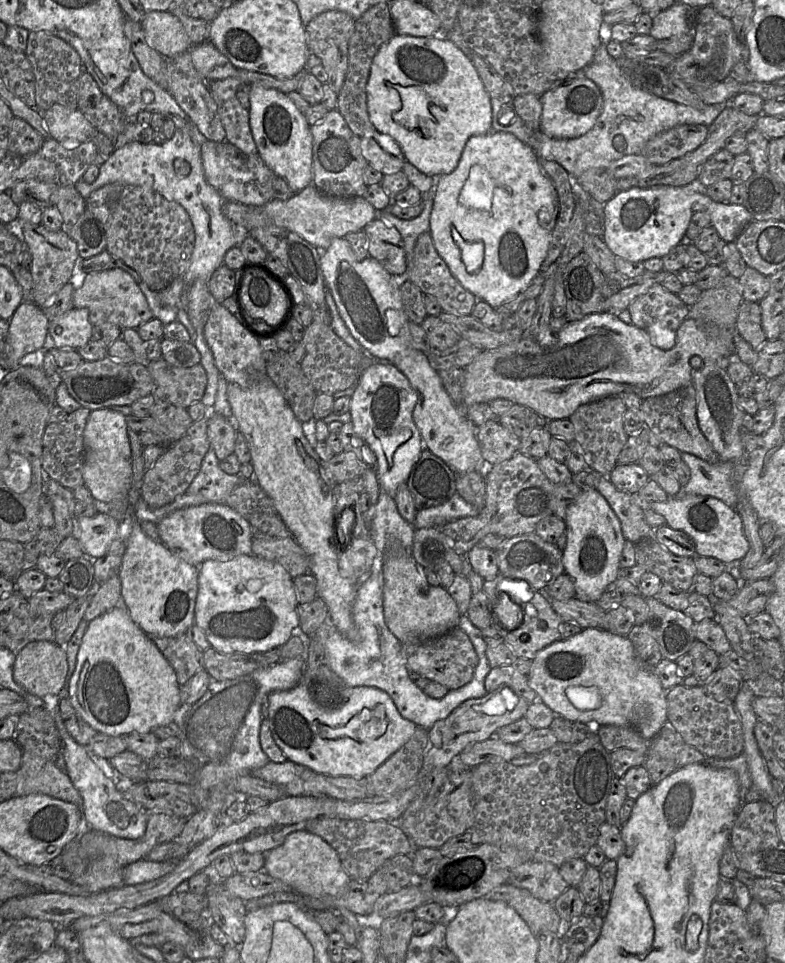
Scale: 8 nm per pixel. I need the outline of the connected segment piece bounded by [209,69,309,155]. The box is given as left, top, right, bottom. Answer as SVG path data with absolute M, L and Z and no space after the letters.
M238 69L237 75L235 75L234 77L228 77L222 80L212 81L209 84L209 91L217 105L218 114L226 133L226 141L233 144L244 154L258 154L258 149L255 144L250 127L249 111L242 107L241 103L239 102L236 96L236 92L240 86L250 86L257 84L264 88L276 89L285 94L289 94L290 92L297 91L303 78L308 72L308 69L303 69L291 78L278 79L268 74Z

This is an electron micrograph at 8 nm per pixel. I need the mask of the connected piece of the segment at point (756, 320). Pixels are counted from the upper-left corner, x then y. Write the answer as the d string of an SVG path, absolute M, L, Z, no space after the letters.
M743 301L738 312L736 330L754 350L759 349L767 341L762 328L761 308L758 302Z

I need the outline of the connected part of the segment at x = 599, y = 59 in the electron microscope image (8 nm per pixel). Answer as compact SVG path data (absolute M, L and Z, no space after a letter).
M600 44L593 60L583 70L582 76L593 81L600 89L603 106L594 126L584 135L572 139L553 138L541 130L530 130L517 115L512 103L504 104L491 98L492 130L513 134L528 145L538 157L554 161L572 177L577 178L591 168L608 169L610 164L624 156L641 154L646 143L655 135L684 124L709 126L727 107L726 103L705 105L696 109L681 103L660 98L633 87L623 76L616 59Z

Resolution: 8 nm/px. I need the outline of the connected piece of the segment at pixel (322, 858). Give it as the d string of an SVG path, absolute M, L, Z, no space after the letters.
M306 830L290 833L280 846L262 853L263 871L283 881L302 896L336 896L345 891L351 880L336 850L320 836Z

